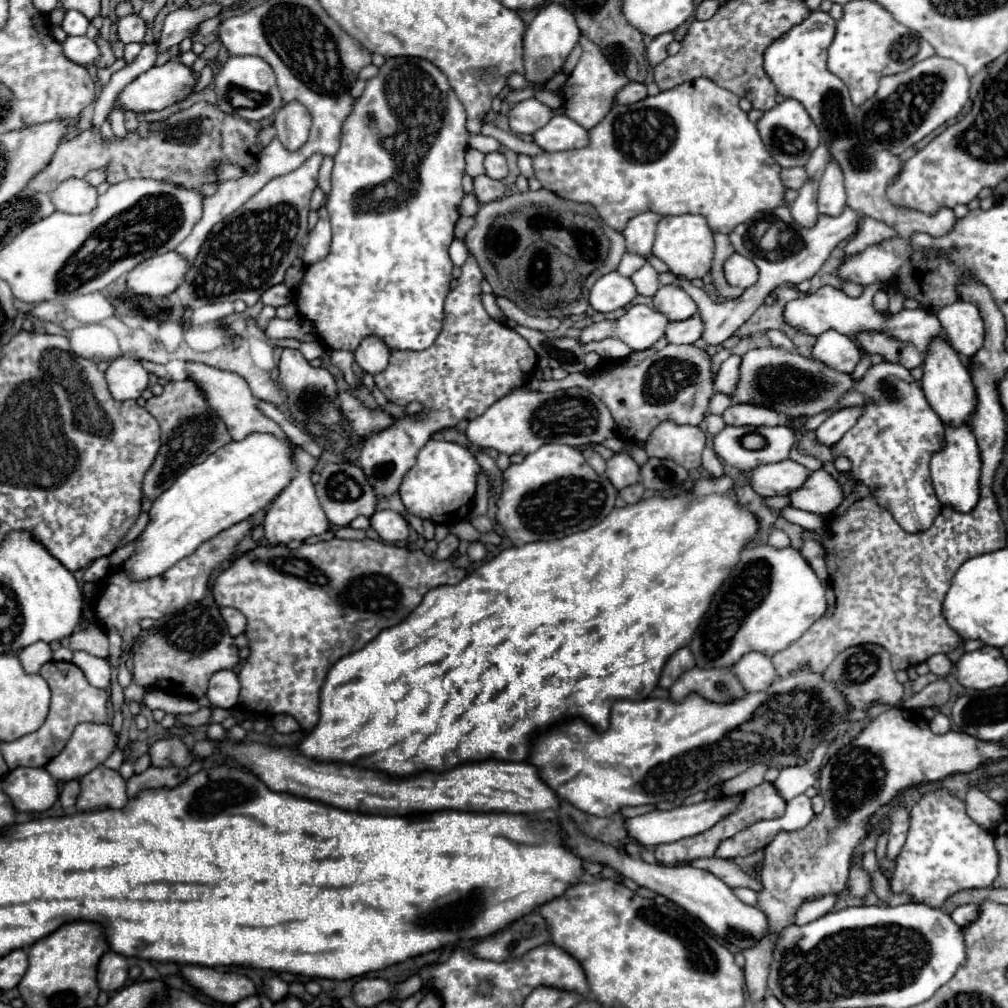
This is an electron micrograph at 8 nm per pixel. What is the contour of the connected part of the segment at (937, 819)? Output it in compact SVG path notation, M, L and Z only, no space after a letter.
M946 788L926 792L910 810L910 830L902 846L890 892L910 894L912 902L940 908L948 896L968 888L988 888L998 876L998 852L992 832L978 826L966 814L966 802Z

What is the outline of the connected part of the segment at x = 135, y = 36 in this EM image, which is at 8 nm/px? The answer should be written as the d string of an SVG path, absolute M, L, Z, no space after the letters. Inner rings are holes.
M130 14L118 20L118 36L124 44L142 42L146 36L146 24L138 14Z

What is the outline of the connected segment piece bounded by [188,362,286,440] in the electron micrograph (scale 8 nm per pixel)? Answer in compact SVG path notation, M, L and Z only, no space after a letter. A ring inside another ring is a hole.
M188 362L188 372L190 372L188 378L194 380L198 384L198 388L202 388L202 394L206 396L206 400L210 400L210 410L216 412L224 420L232 440L242 440L244 436L248 436L252 432L270 432L278 438L286 438L282 428L258 410L258 406L256 406L258 398L254 398L246 380L242 380L242 376L232 374L232 372L222 372L222 370L216 370L206 364L198 364L198 362Z

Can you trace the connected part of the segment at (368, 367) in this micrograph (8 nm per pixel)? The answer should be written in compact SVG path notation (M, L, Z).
M366 336L366 340L358 344L354 358L362 366L364 372L376 374L388 366L390 350L386 348L386 344L382 344L382 340L378 340L378 336Z

